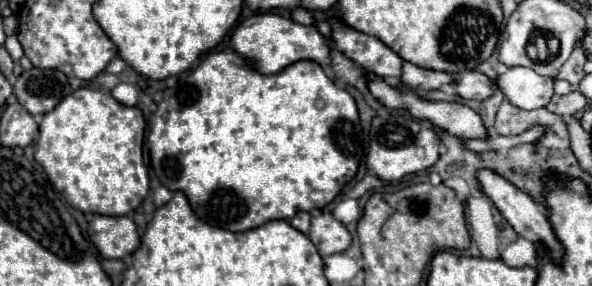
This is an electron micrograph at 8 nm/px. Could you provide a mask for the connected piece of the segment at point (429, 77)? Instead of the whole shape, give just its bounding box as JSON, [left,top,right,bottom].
[401,63,455,95]

